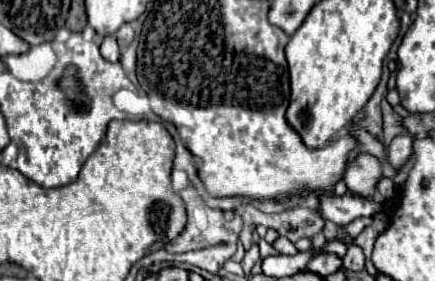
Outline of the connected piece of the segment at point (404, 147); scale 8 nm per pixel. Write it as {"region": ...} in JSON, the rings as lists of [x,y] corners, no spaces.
{"region":[[[398,135],[388,145],[388,163],[398,171],[412,155],[412,137],[410,135]]]}

